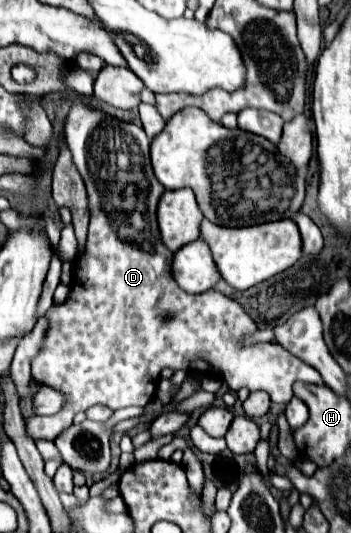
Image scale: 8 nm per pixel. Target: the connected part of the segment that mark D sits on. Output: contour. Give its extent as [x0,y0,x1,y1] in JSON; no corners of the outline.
[24,101,322,439]

